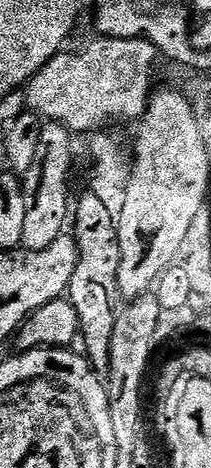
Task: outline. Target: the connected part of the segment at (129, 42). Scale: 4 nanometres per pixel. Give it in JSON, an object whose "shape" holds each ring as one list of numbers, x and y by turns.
{"shape":[[95,37,81,51,62,51,50,59,25,85,23,94,26,108,48,122,60,123,73,133,100,132,107,124,117,119,142,118,144,109,153,91,155,63,159,61,157,49,147,40,140,38]]}

